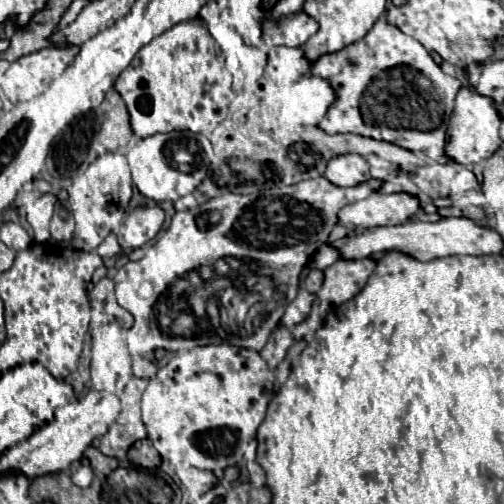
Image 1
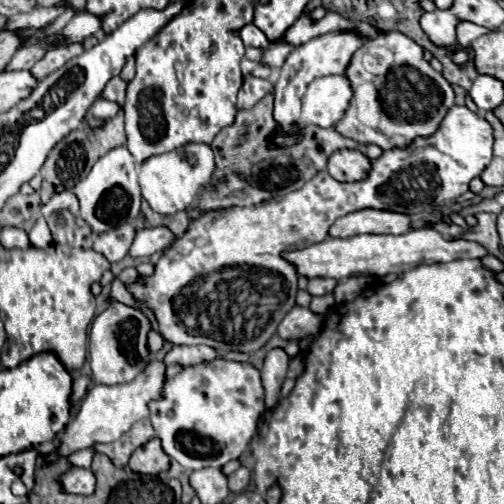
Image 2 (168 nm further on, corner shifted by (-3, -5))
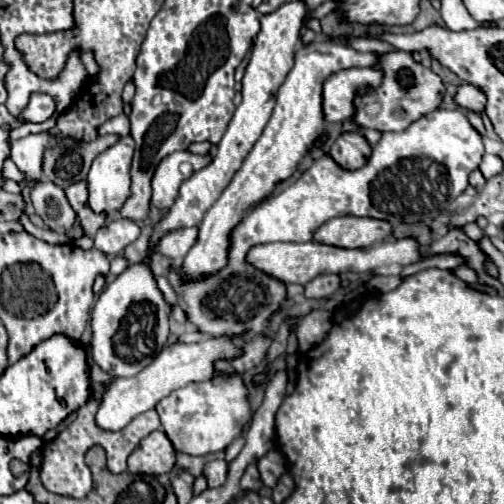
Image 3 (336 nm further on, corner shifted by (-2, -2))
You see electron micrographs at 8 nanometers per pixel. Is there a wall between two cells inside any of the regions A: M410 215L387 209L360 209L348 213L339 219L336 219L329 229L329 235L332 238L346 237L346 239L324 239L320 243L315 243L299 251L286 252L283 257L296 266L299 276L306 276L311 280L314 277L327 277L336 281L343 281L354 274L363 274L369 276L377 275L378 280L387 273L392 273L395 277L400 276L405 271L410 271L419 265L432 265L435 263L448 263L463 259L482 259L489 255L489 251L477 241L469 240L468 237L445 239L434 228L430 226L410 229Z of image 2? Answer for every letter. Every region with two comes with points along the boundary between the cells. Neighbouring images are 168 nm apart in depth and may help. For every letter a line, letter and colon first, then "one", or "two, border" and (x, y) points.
A: two, border (407, 232), (400, 234), (362, 233), (346, 237)

